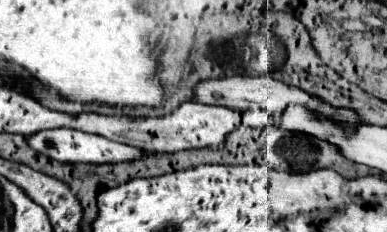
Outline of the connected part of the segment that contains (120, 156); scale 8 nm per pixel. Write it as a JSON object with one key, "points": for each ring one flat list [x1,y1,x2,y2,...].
{"points":[[58,128,58,130,42,130,34,136,28,138,30,146,48,156,54,158,58,162,68,162,68,164,76,164,76,162,90,162,90,164,106,164,106,162,126,162,126,160,134,160,134,158,142,158,144,152,120,142,112,142,106,140,102,136,96,134,86,134,80,130,66,130,66,128]]}

